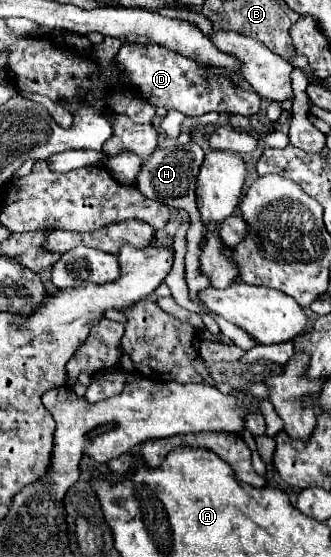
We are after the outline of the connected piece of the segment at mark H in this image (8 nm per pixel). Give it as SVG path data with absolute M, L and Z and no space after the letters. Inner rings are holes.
M168 140L168 144L162 144L158 146L144 162L142 162L142 168L140 168L140 174L136 176L136 188L146 196L146 198L152 198L152 200L158 200L158 202L164 202L166 206L170 208L178 208L178 210L186 210L190 214L190 224L194 228L194 234L186 234L186 240L188 240L188 252L186 252L186 282L188 282L188 288L190 288L190 298L197 304L204 306L200 300L198 300L198 292L208 288L210 286L210 280L206 280L206 274L200 270L198 266L198 254L200 254L200 240L204 238L202 236L202 222L200 222L200 214L198 214L198 208L196 208L196 176L198 176L198 170L202 166L202 160L204 160L204 150L202 146L198 146L196 142L188 142L186 146L180 146L176 140Z

